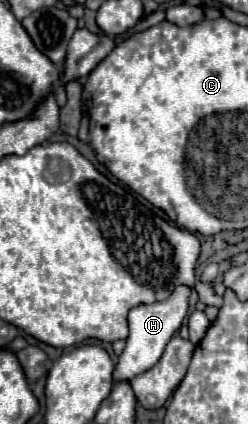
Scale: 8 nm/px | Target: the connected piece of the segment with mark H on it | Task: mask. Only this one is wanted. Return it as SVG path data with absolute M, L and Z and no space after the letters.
M176 287L176 291L166 301L152 303L152 305L138 305L128 313L130 335L128 335L126 347L124 347L124 351L118 357L118 363L114 367L114 383L120 383L120 381L130 383L134 377L142 375L144 371L152 369L158 363L158 359L164 353L164 347L178 333L178 329L186 317L188 297L190 297L188 287Z

